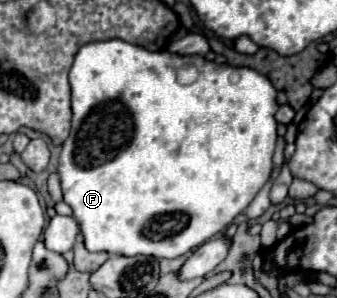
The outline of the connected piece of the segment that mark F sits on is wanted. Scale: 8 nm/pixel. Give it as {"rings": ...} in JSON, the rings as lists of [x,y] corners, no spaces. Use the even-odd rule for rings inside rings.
{"rings":[[[102,40],[84,44],[72,64],[70,70],[70,86],[72,86],[72,130],[66,142],[62,144],[58,176],[62,182],[64,202],[72,208],[76,222],[84,234],[86,248],[90,252],[108,252],[120,256],[154,256],[154,258],[180,258],[194,248],[202,246],[206,240],[224,232],[232,220],[246,210],[246,206],[254,200],[260,188],[268,182],[272,172],[272,156],[276,146],[276,120],[274,114],[278,110],[276,90],[266,76],[252,68],[234,68],[228,64],[214,64],[204,60],[202,56],[178,56],[168,50],[150,52],[142,46],[124,42],[124,40]]]}

